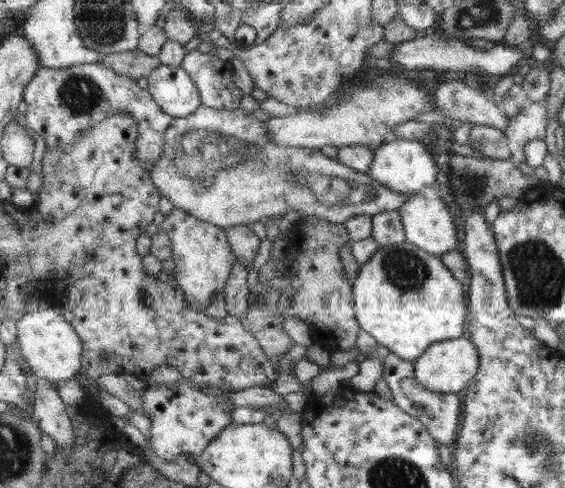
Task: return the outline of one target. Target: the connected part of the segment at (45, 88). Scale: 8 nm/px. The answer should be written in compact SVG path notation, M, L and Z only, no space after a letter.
M99 62L90 64L75 64L68 68L46 68L40 67L32 77L32 82L28 84L24 91L24 101L27 105L25 110L25 122L27 126L35 131L46 142L46 146L51 149L63 149L74 144L86 129L93 129L99 125L110 113L128 113L137 120L137 127L140 131L138 140L139 159L141 165L150 172L155 164L163 157L165 134L172 124L175 116L170 116L156 102L155 97L149 90L144 90L138 86L134 79L116 72L113 68L108 68Z

